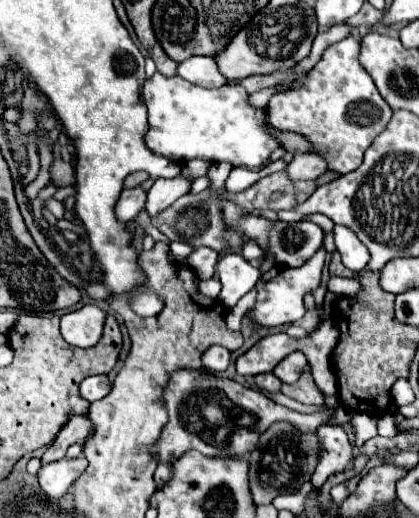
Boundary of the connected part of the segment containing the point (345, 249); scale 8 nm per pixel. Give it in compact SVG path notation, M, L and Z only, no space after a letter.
M335 225L333 229L335 235L335 245L337 251L341 253L343 265L351 271L363 271L367 261L369 261L369 251L367 247L359 241L359 237L355 237L355 233L351 229L347 229L345 225Z

